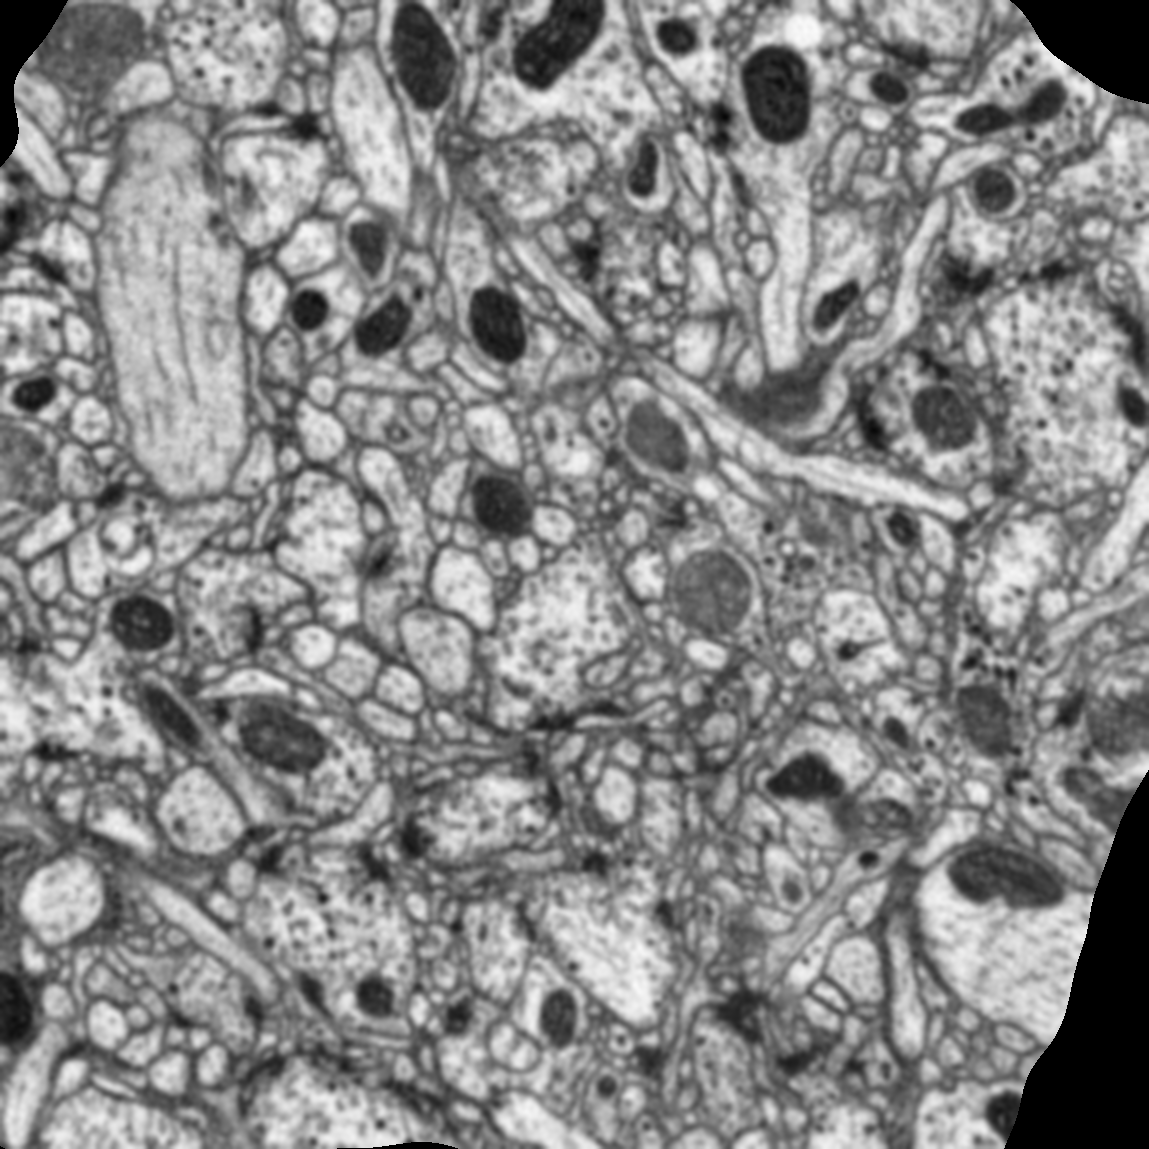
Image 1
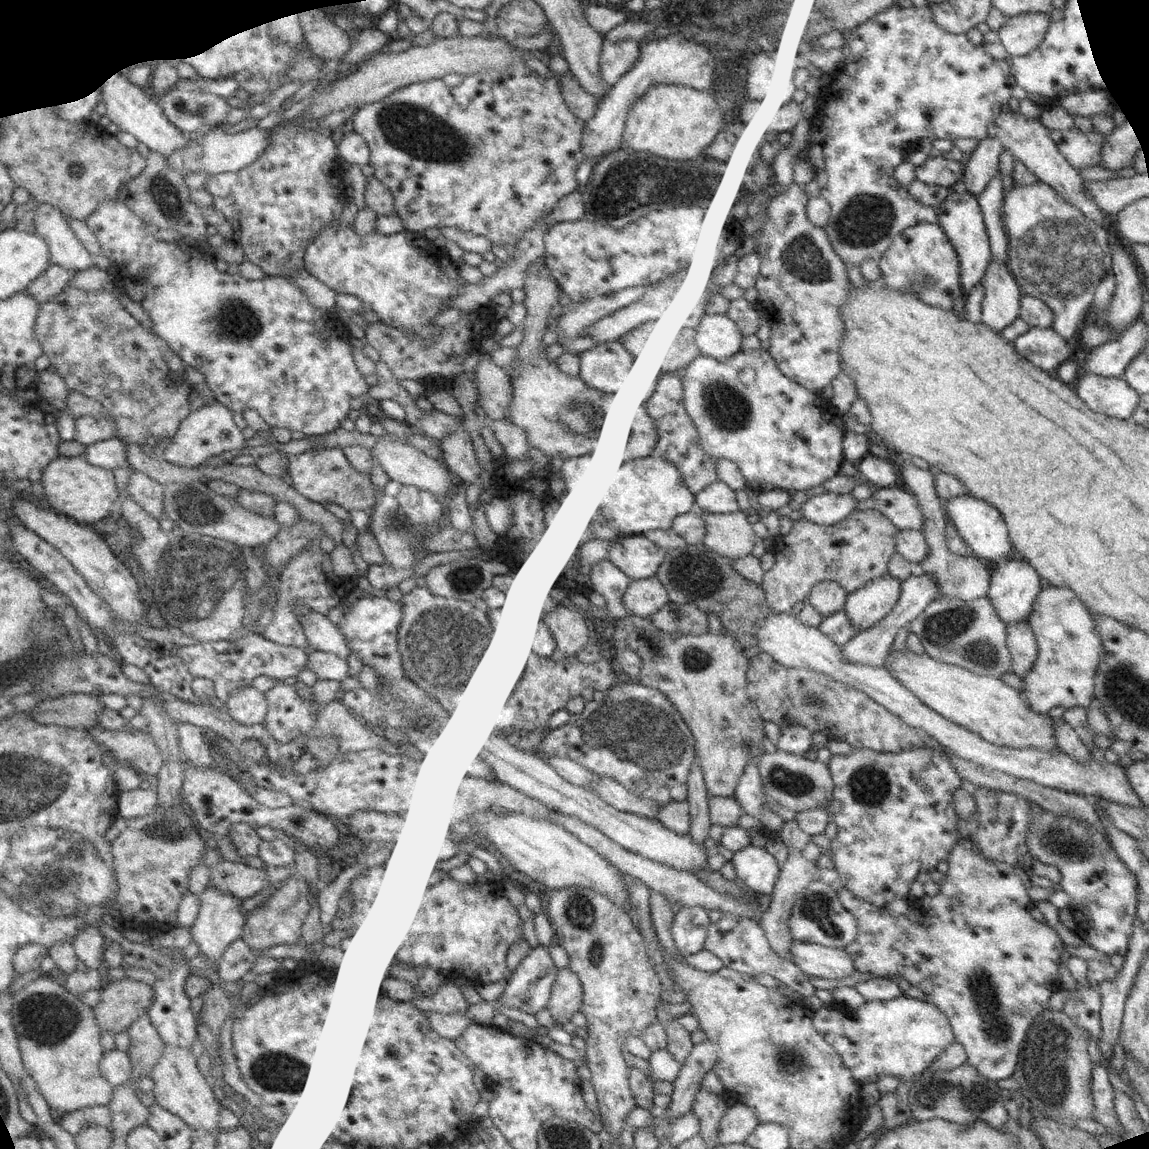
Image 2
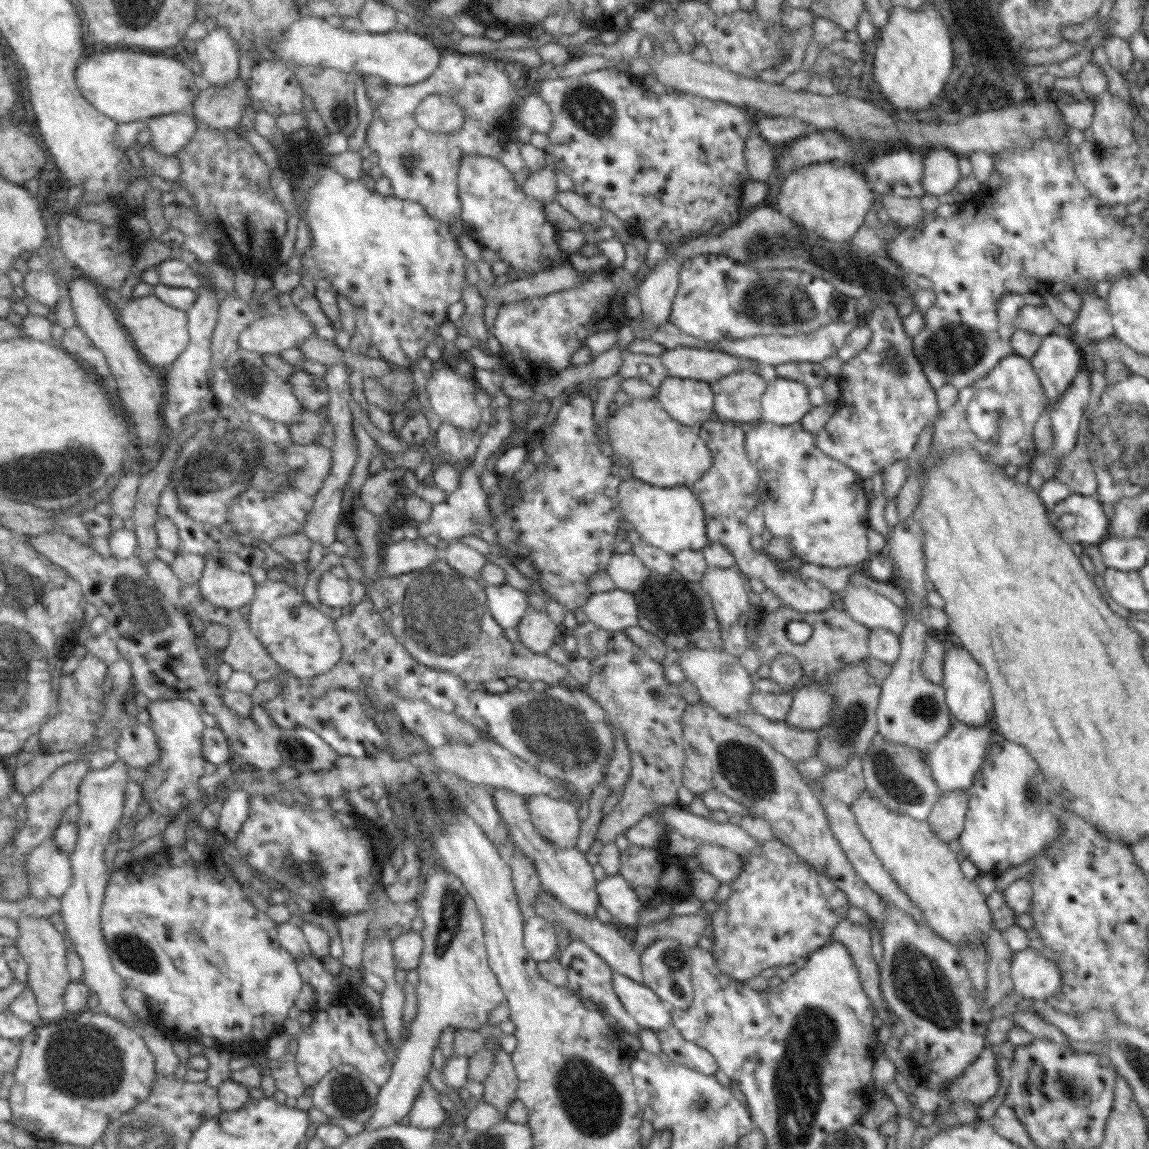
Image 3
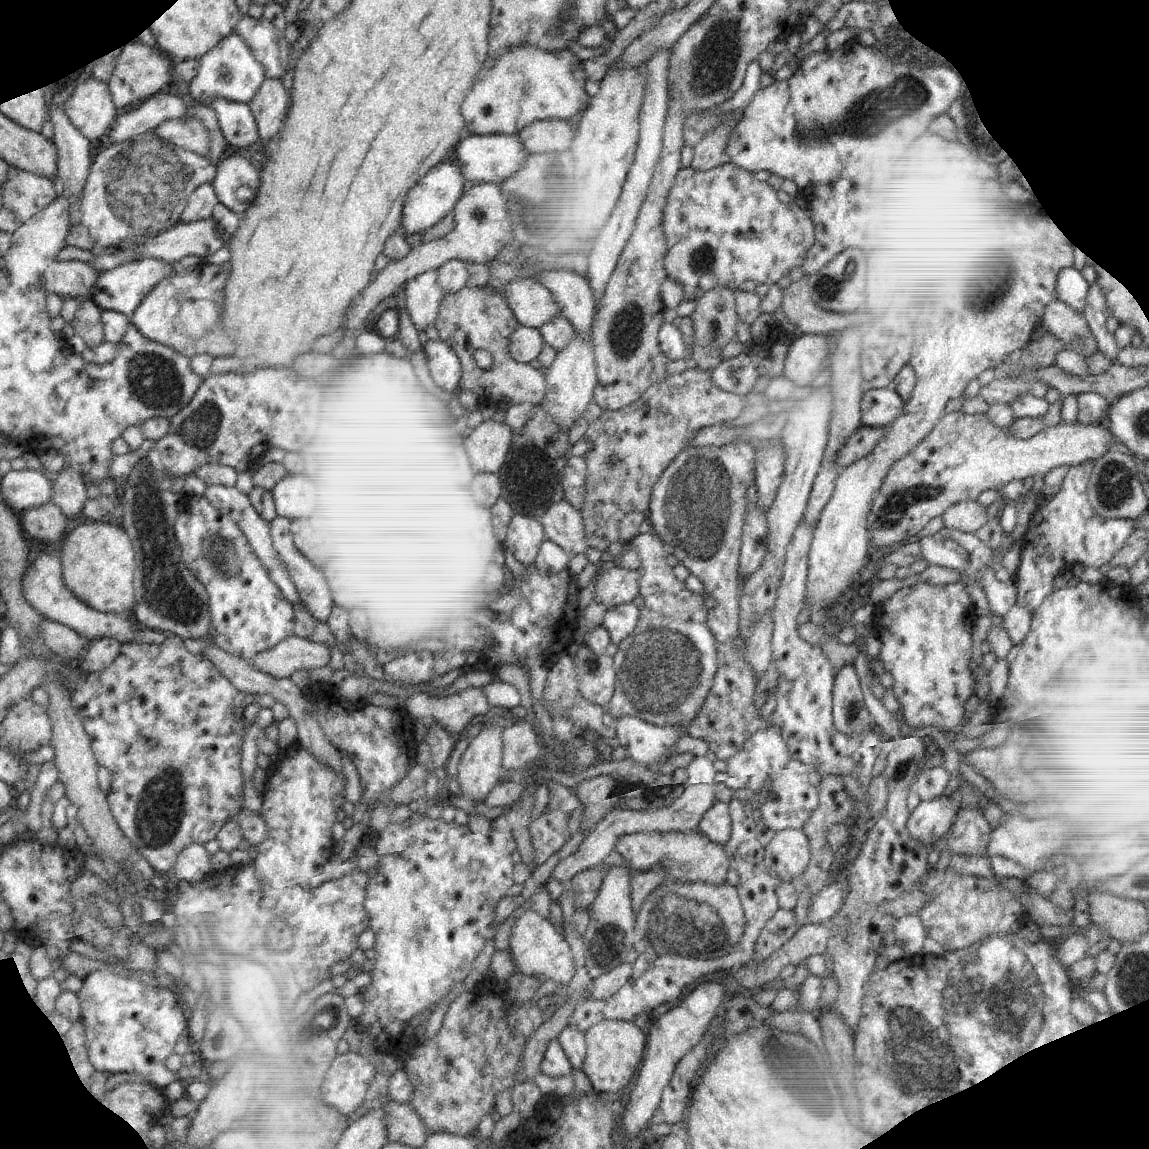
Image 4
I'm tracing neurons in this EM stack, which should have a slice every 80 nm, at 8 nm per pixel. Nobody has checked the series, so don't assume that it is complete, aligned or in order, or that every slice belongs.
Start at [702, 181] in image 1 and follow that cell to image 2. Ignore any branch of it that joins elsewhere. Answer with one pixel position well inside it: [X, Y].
[827, 963]

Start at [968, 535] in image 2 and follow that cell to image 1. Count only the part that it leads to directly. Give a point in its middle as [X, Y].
[266, 290]

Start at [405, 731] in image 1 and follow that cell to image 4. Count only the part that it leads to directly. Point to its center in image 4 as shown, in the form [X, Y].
[311, 583]

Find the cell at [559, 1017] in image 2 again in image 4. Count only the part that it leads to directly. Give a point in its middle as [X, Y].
[970, 516]

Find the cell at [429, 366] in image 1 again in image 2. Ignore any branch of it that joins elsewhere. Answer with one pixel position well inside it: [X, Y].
[864, 607]

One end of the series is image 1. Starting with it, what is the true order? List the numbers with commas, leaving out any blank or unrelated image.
1, 3, 4, 2

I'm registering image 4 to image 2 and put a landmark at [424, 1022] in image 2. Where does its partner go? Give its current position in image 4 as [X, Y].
[1022, 654]

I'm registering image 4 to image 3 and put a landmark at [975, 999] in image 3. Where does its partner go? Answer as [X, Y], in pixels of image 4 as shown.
[696, 12]

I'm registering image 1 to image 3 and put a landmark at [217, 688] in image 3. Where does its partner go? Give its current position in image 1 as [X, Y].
[947, 616]

